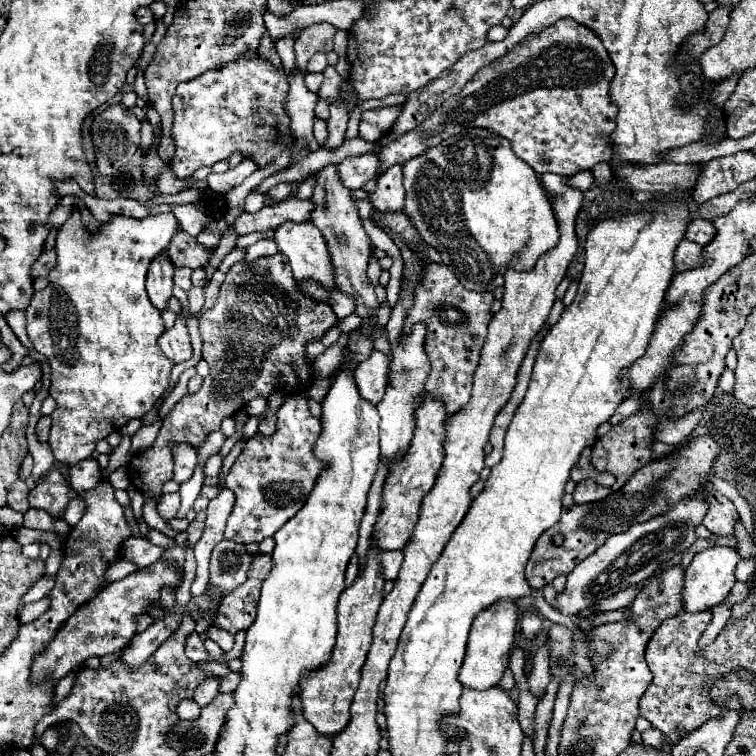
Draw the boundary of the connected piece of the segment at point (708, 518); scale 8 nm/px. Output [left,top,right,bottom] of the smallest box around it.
[704,492,736,536]

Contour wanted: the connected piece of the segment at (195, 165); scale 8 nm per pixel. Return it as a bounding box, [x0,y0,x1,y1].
[170,52,310,178]

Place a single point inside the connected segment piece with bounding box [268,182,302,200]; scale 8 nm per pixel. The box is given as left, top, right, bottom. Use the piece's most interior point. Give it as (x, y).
(284, 189)

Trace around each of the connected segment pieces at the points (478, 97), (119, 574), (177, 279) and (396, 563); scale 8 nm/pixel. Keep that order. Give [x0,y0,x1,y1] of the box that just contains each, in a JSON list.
[[380,18,618,176],[104,560,138,582],[174,268,192,288],[382,550,404,580]]

